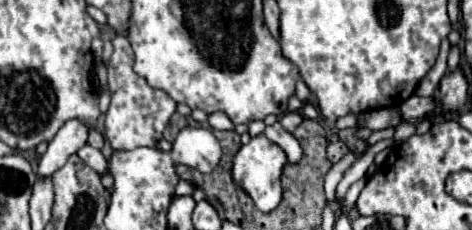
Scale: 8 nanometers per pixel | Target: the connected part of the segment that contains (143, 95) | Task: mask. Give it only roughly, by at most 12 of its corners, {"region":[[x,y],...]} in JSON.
{"region":[[128,38],[108,60],[112,150],[156,146],[176,102],[132,70]]}

